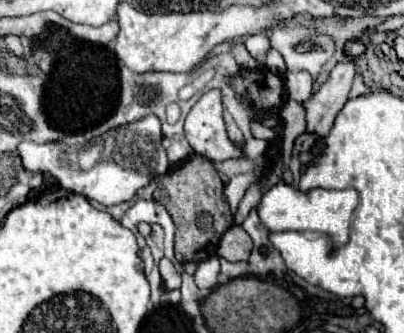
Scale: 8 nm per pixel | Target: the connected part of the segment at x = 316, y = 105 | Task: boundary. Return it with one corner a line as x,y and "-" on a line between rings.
346,58
344,62
336,64
328,82
324,82
320,90
308,102
304,102
308,132
316,134
318,148
322,148
322,140
332,130
338,112
344,108
348,100
348,92
350,92
354,74
356,74
354,60

